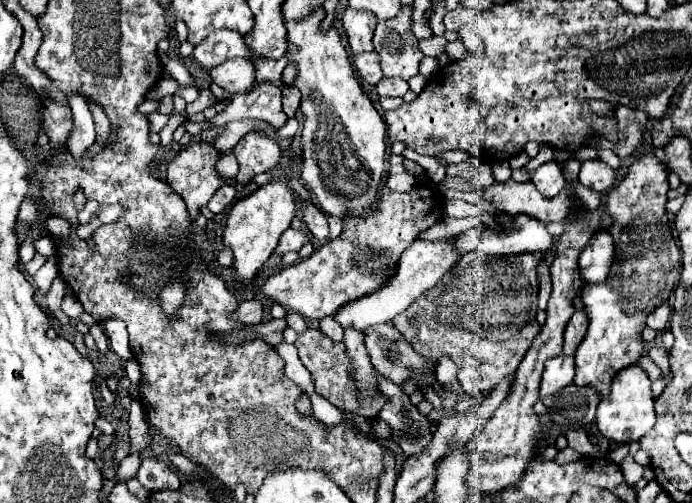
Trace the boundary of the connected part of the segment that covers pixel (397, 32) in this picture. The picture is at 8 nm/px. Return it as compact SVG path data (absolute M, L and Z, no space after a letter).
M402 7L402 13L390 21L380 21L374 33L374 49L382 59L384 77L410 79L418 75L422 51L412 29L412 7Z

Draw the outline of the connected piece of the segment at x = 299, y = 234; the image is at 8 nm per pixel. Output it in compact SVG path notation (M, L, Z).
M286 229L284 233L282 233L282 237L280 237L280 243L278 243L278 247L274 249L274 253L276 255L284 255L286 251L300 251L300 247L304 245L304 243L308 243L310 239L308 239L308 235L304 233L304 231L294 231L294 229Z

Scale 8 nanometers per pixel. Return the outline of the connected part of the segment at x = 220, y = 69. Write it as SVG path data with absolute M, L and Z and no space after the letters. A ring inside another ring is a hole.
M228 59L210 71L212 81L230 95L250 93L256 81L256 69L248 59Z

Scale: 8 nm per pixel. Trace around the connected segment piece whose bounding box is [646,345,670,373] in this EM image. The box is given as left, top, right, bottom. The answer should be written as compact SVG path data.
M654 345L654 347L650 347L650 349L648 349L648 353L646 353L646 355L656 363L656 367L660 367L660 371L662 371L662 373L666 373L666 371L670 369L670 365L668 365L668 351L666 351L664 347Z

